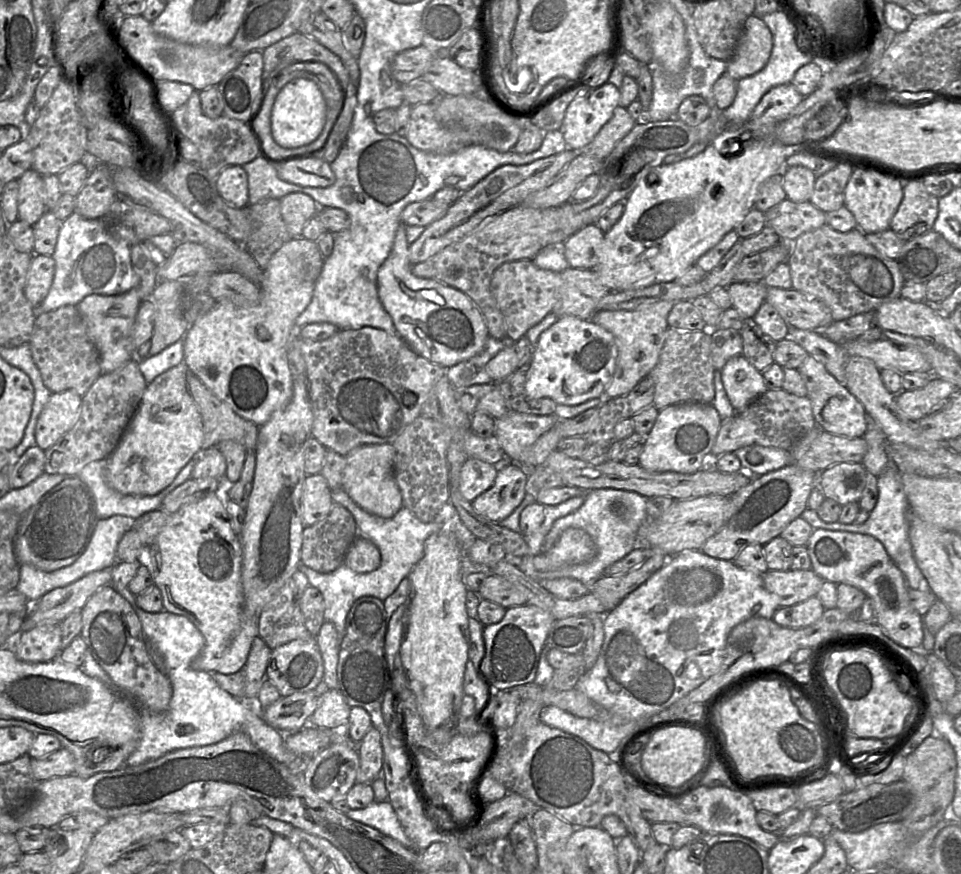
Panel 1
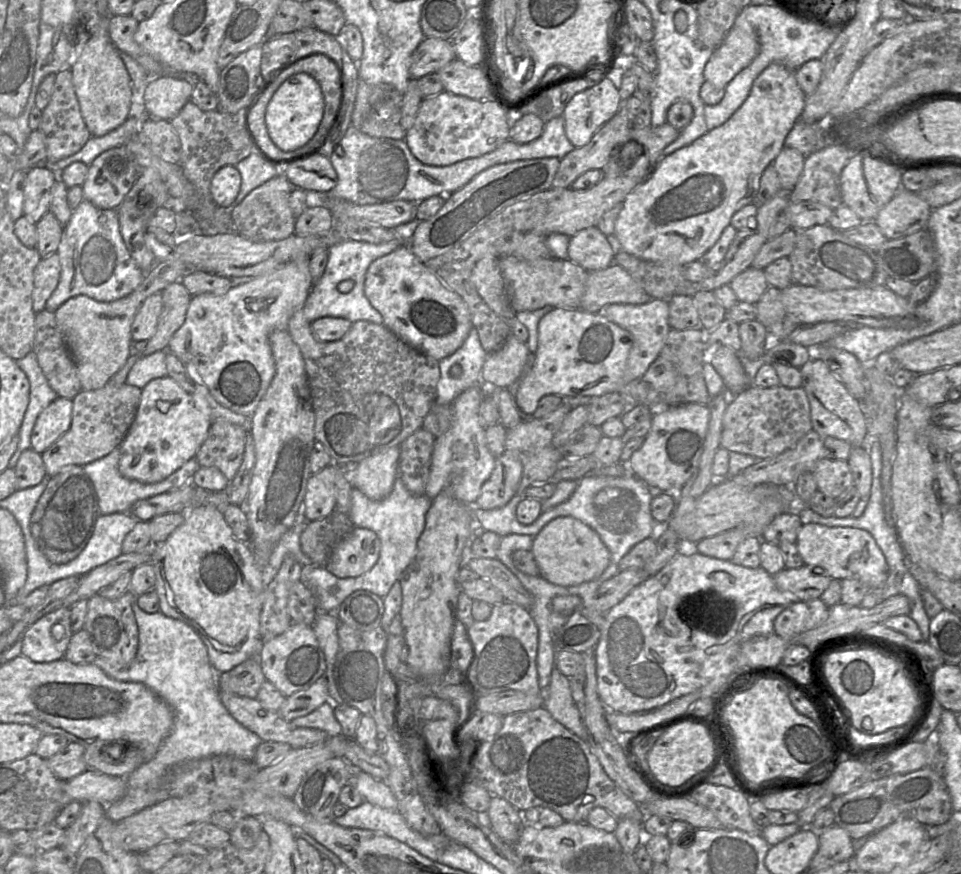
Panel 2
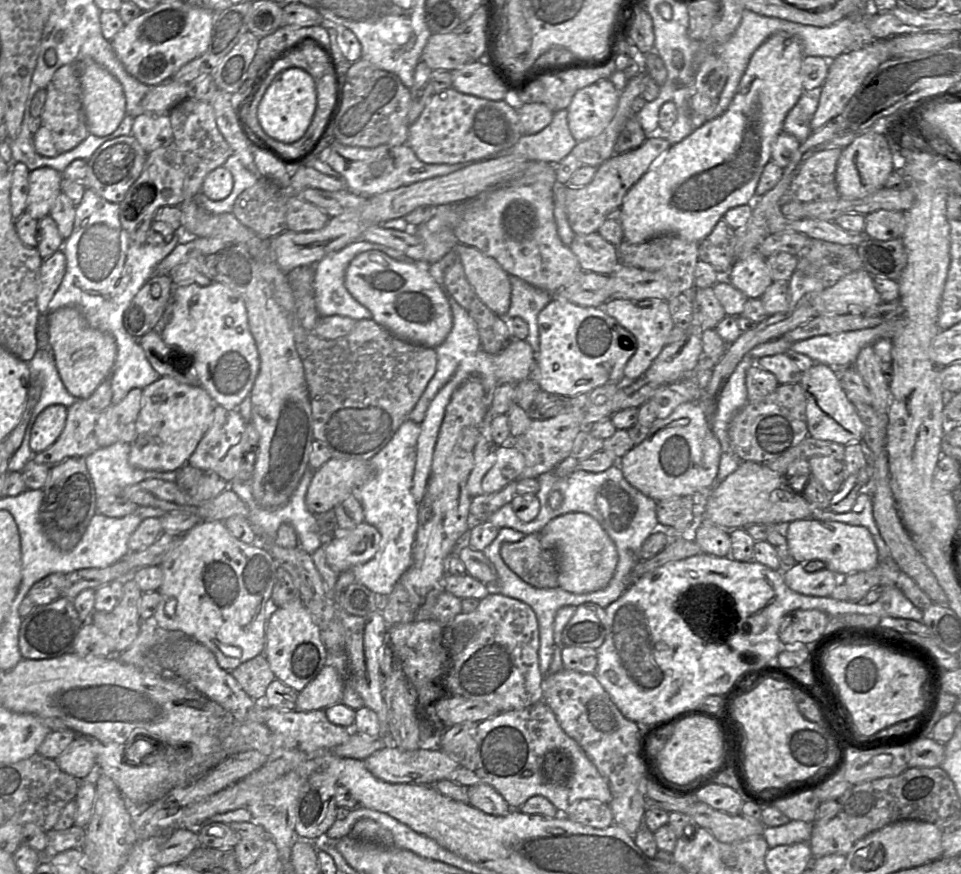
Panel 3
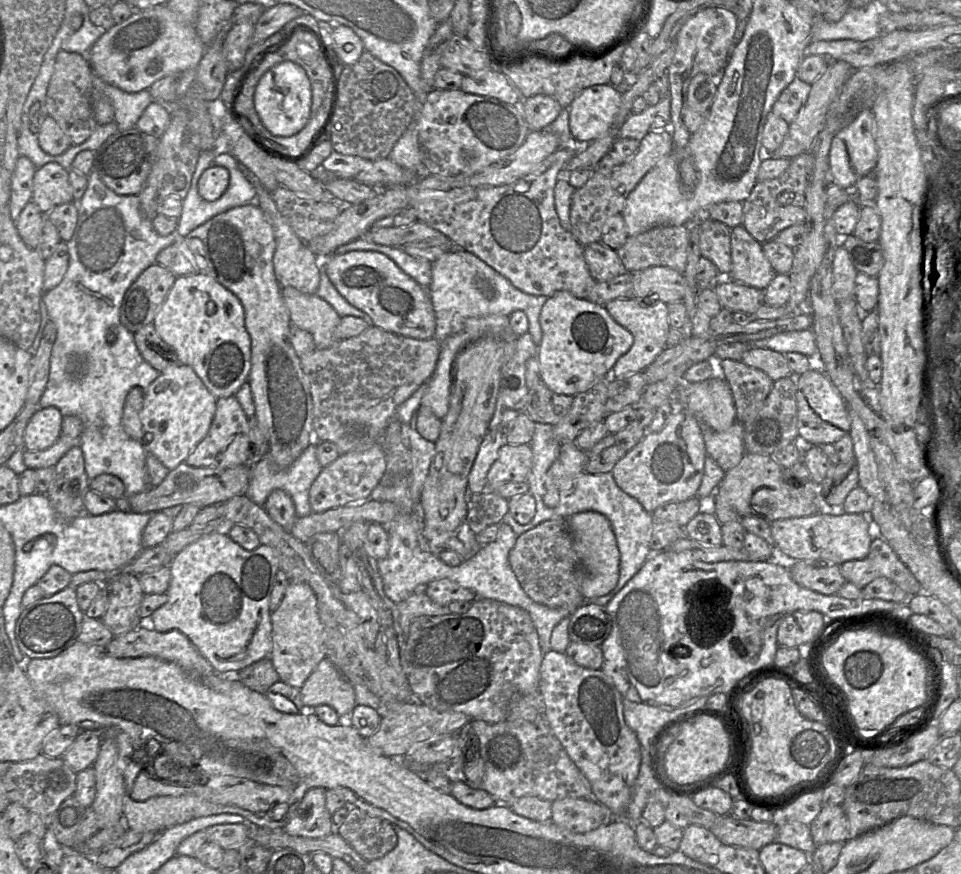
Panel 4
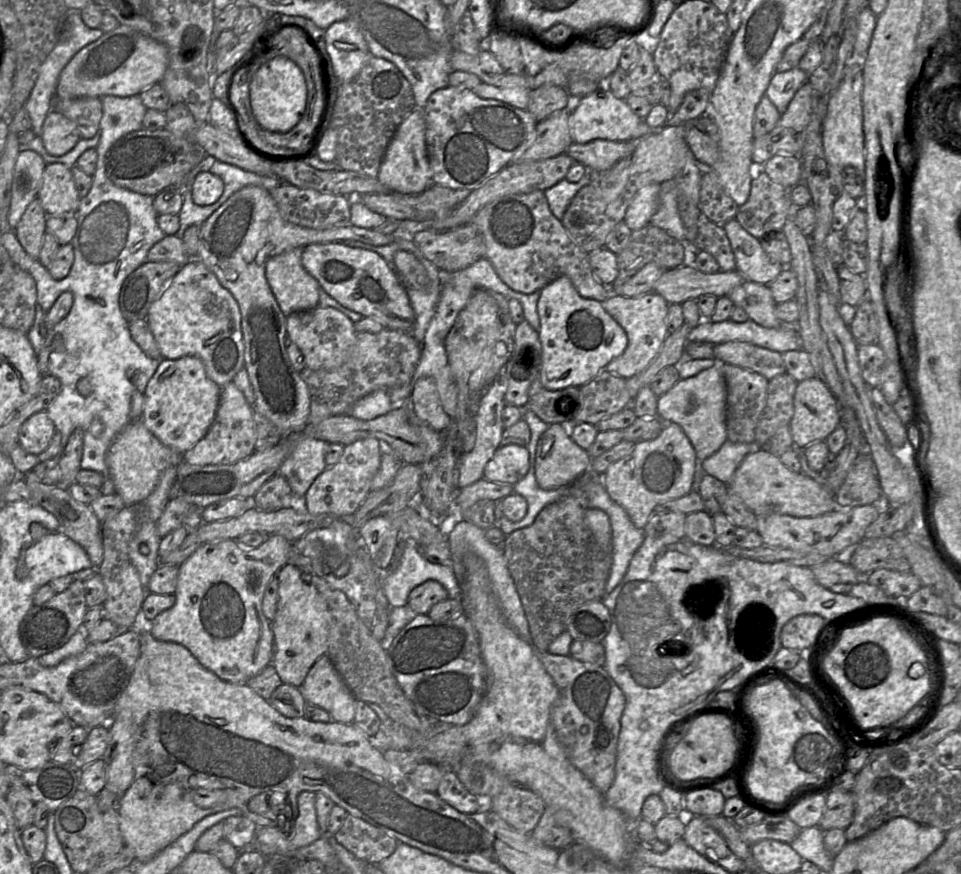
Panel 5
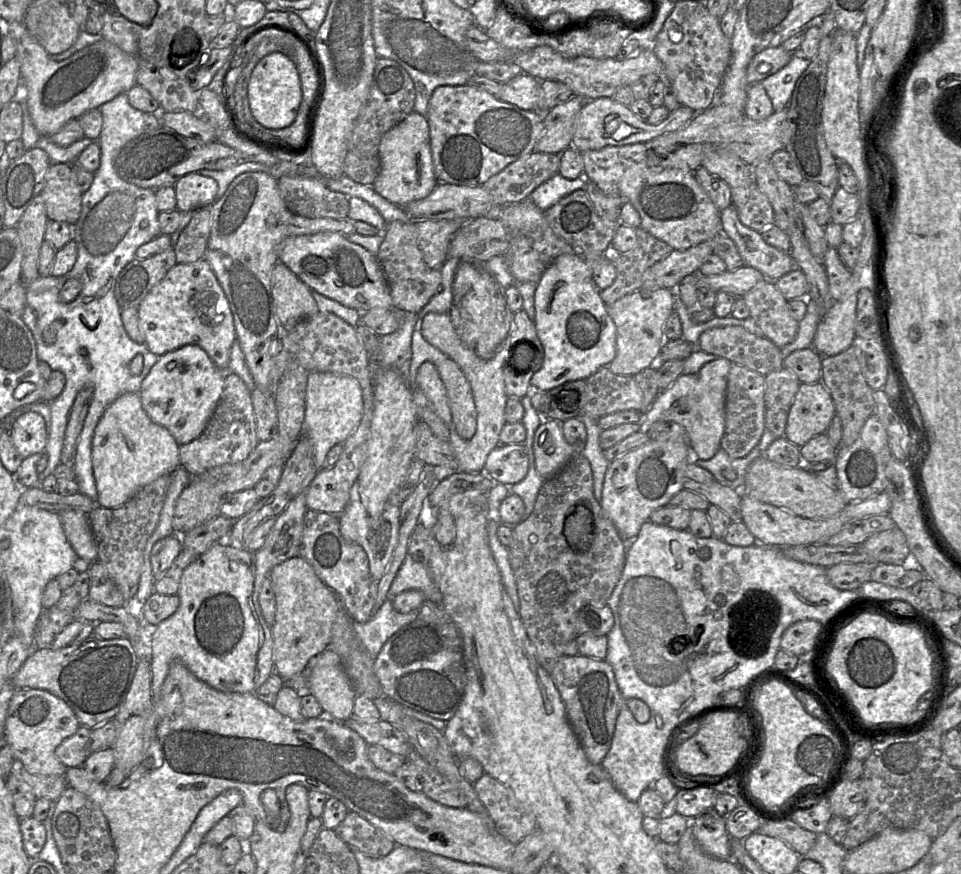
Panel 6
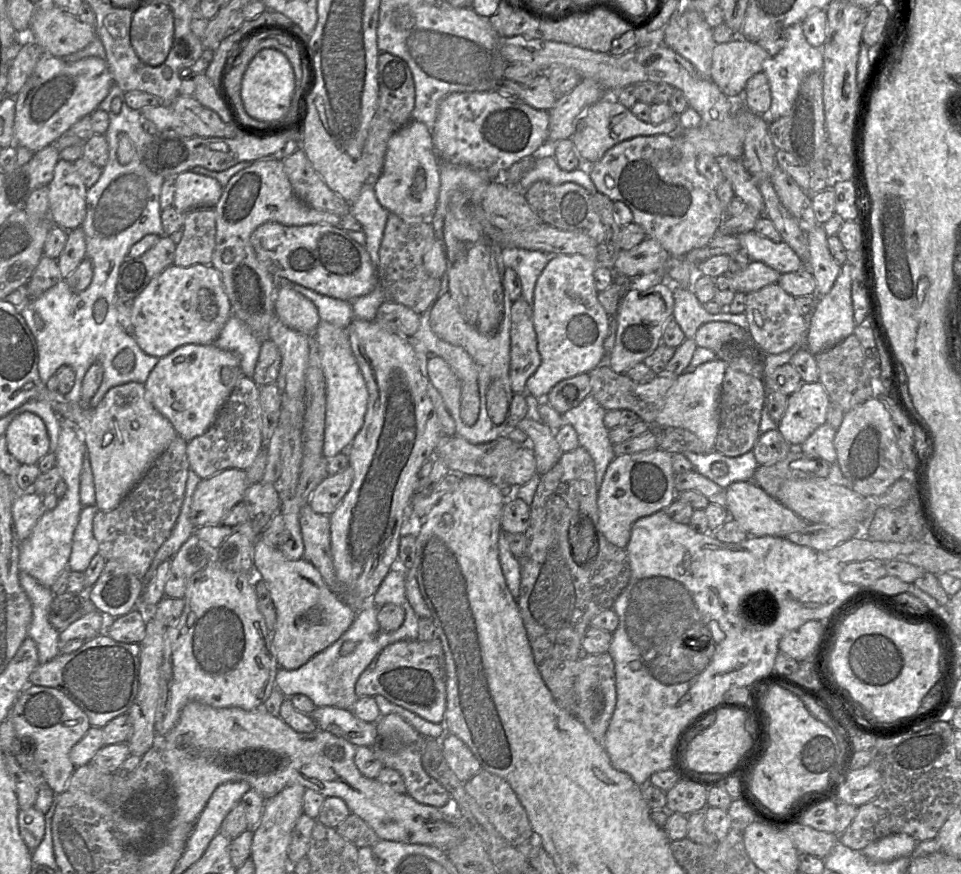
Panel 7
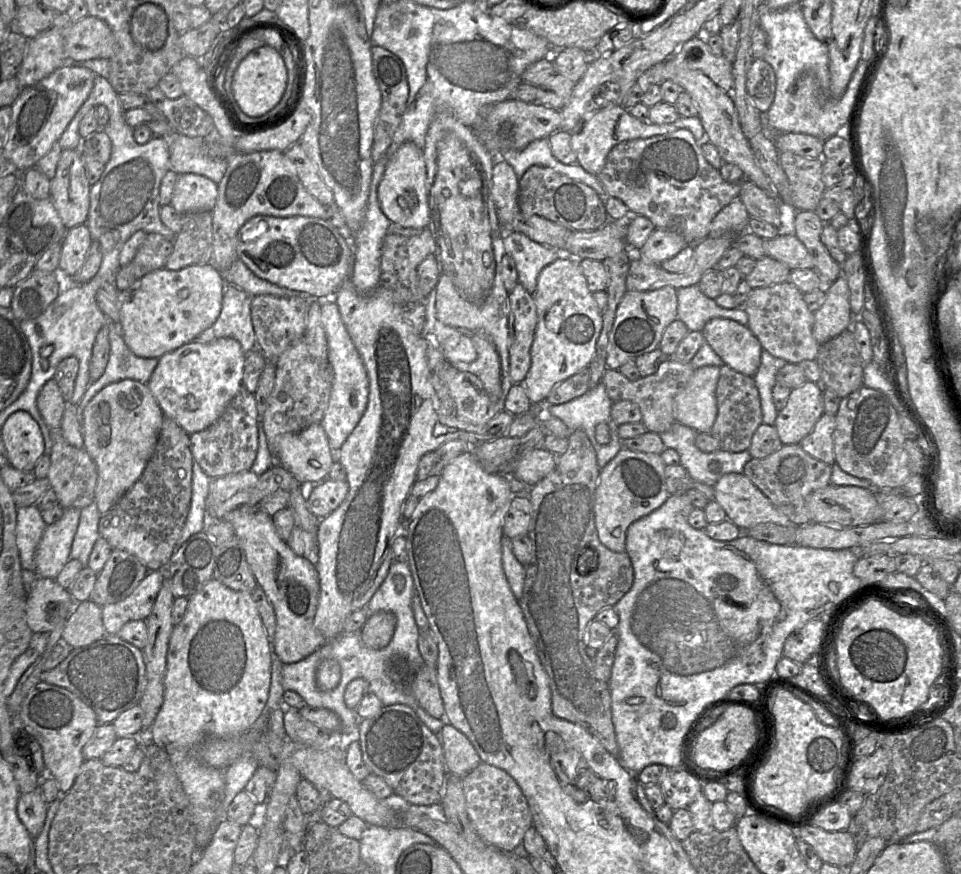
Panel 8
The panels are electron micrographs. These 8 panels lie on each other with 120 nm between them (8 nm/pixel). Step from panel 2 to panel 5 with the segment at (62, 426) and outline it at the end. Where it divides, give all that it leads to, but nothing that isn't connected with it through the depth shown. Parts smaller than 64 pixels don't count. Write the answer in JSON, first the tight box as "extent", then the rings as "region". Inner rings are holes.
{"extent":[18,411,56,455],"region":[[[40,411],[22,424],[18,441],[27,452],[39,455],[47,449],[56,431],[55,424],[47,411]]]}

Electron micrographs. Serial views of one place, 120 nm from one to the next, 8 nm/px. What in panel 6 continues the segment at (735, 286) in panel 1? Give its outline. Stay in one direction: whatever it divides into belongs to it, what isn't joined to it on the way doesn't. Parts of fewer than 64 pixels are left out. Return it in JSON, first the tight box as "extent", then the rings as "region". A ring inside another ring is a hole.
{"extent":[720,205,796,281],"region":[[[733,205],[720,212],[720,219],[721,232],[735,243],[744,265],[760,271],[765,280],[776,281],[796,268],[790,253],[767,244],[759,232],[744,226]]]}

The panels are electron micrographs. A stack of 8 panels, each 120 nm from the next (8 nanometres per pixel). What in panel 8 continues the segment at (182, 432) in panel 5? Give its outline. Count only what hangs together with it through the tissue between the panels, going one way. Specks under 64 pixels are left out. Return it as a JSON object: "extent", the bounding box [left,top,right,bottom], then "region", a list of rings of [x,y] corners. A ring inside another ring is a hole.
{"extent":[147,337,246,435],"region":[[[223,337],[208,343],[192,341],[161,356],[147,385],[164,416],[173,419],[191,435],[215,423],[235,397],[242,385],[246,355],[233,338]]]}

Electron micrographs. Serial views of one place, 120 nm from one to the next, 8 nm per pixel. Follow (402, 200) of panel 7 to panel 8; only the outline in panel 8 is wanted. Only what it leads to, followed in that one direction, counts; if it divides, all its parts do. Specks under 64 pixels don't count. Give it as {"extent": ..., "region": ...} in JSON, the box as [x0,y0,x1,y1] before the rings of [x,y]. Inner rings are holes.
{"extent":[377,142,430,228],"region":[[[405,142],[389,159],[377,189],[381,210],[392,223],[404,228],[429,227],[430,207],[426,179],[423,149],[413,142]]]}

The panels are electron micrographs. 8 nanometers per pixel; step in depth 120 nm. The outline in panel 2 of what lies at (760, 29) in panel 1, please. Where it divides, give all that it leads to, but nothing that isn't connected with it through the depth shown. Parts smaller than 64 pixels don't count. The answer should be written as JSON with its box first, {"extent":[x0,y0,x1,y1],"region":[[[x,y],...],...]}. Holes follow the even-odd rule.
{"extent":[705,23,759,88],"region":[[[750,23],[733,26],[705,65],[705,81],[725,88],[740,71],[751,64],[759,50],[758,36]]]}

